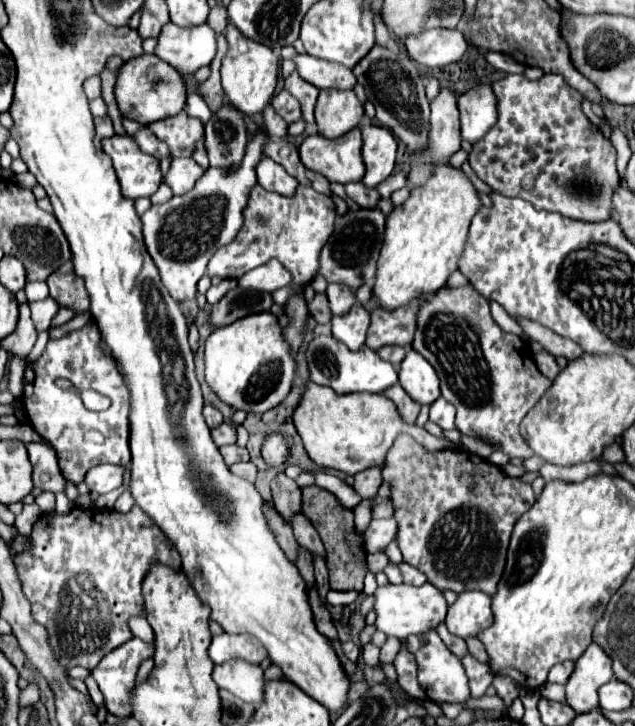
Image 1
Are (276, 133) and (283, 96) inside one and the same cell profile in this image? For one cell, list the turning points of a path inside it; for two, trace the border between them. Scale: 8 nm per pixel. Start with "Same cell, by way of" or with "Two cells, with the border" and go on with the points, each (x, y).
Two cells, with the border (270, 103), (273, 105), (273, 108), (277, 111), (277, 114), (280, 114), (290, 124)

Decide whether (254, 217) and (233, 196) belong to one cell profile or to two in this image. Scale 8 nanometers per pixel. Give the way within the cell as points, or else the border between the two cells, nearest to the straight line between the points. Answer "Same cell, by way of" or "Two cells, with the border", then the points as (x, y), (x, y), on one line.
Two cells, with the border (206, 274), (207, 264), (211, 256), (220, 247), (230, 244), (243, 227), (243, 210), (247, 207), (251, 190), (258, 183)

